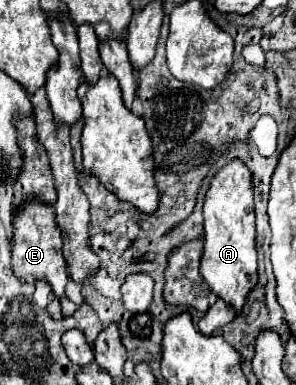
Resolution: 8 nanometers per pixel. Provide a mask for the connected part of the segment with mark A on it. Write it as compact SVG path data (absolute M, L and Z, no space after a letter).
M240 160L222 166L210 180L204 196L204 248L200 274L222 300L240 312L248 292L256 284L256 248L254 248L254 200L252 178Z

